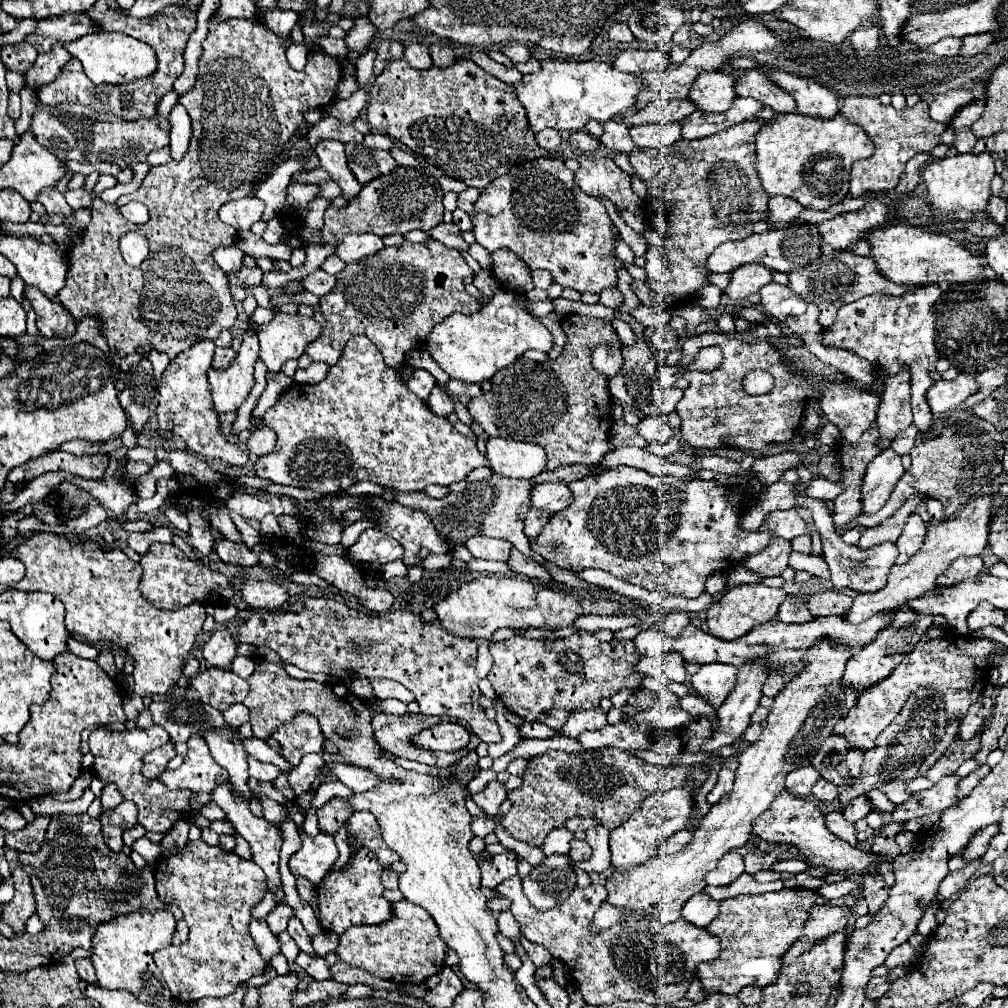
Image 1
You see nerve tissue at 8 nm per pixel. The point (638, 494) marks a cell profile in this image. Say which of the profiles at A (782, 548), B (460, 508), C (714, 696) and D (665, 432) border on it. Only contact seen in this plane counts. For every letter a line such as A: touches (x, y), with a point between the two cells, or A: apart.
A: touches (766, 546)
B: touches (546, 560)
C: apart
D: apart

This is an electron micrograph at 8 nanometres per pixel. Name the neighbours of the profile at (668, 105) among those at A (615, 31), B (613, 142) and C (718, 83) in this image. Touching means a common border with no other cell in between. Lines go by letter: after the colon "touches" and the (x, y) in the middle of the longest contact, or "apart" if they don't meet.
A: apart
B: touches (623, 123)
C: touches (692, 102)

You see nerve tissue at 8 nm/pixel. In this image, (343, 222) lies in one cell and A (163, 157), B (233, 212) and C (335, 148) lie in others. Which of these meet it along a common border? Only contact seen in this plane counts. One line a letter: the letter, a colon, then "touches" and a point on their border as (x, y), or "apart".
A: apart
B: apart
C: touches (357, 195)

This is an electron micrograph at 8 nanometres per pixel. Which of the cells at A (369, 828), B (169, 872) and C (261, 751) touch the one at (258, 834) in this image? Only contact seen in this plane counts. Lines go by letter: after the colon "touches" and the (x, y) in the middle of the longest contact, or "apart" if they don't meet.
A: apart
B: touches (261, 870)
C: apart

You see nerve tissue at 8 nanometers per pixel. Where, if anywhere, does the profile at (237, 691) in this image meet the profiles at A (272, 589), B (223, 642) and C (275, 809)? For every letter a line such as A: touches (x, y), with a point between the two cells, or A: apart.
A: apart
B: touches (219, 666)
C: apart

